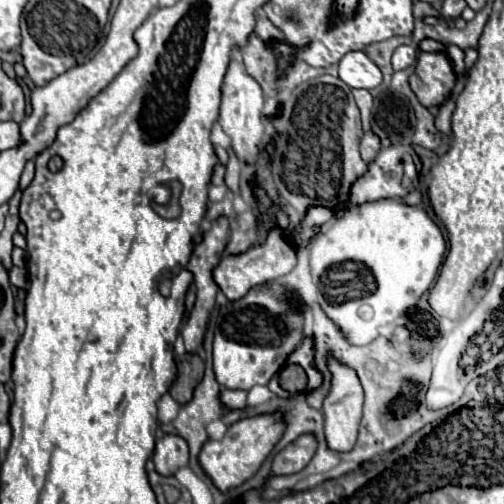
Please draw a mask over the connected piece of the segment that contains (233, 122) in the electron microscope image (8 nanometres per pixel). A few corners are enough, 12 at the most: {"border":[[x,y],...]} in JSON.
{"border":[[239,58],[223,80],[219,122],[243,162],[265,140],[261,86]]}

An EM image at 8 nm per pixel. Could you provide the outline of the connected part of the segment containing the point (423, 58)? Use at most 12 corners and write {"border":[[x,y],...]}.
{"border":[[421,52],[409,86],[425,108],[455,82],[445,52]]}

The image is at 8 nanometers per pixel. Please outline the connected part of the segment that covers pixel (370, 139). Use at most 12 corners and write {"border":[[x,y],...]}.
{"border":[[365,132],[361,138],[361,158],[373,162],[379,154],[379,136]]}

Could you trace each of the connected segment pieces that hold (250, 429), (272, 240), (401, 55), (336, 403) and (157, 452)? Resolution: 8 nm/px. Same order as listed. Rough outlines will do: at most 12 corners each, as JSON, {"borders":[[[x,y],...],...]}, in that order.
{"borders":[[[243,418],[207,440],[199,464],[217,490],[247,482],[285,430]],[[279,228],[239,256],[223,256],[213,280],[231,302],[289,274],[297,248]],[[399,46],[393,52],[393,68],[405,70],[417,58],[415,46]],[[329,360],[323,402],[329,450],[351,452],[361,422],[357,374]],[[161,436],[153,450],[155,470],[173,476],[189,462],[187,442]]]}

